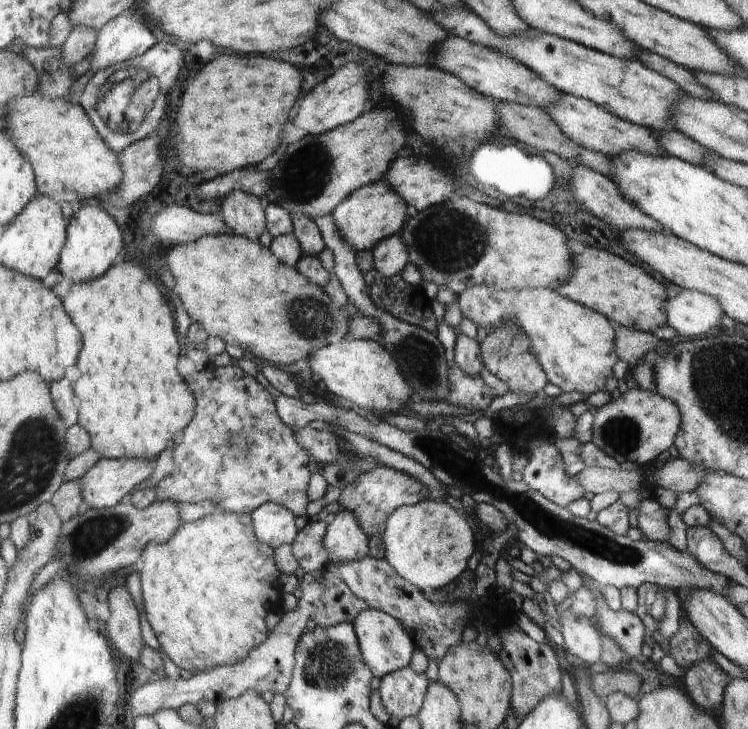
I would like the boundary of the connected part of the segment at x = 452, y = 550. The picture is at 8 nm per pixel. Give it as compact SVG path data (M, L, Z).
M424 499L415 505L404 505L389 518L382 539L385 546L385 558L392 568L408 582L417 586L422 592L436 592L448 586L466 570L468 558L474 552L474 532L468 524L468 516L454 510L446 501L440 499Z

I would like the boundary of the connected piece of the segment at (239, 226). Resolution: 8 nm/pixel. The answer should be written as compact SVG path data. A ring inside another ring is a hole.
M242 189L231 190L222 198L222 218L232 234L248 237L260 236L266 228L265 208L260 198Z

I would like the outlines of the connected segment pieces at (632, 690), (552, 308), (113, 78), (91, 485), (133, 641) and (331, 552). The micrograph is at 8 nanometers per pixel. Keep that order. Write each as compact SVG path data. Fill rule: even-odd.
M610 670L591 676L593 689L603 699L613 692L623 692L631 697L638 696L642 682L636 671Z
M488 285L468 287L458 295L457 303L464 317L478 326L486 327L487 334L502 323L516 323L531 338L531 351L537 356L547 374L548 382L562 388L563 392L583 392L590 395L604 390L606 380L612 376L612 366L618 355L615 349L615 324L602 313L588 308L578 301L561 295L556 289L540 288L500 291Z
M164 39L142 56L97 72L85 86L79 103L85 106L107 143L122 153L160 128L168 116L168 94L174 88L182 66L184 54L174 42ZM145 118L146 124L140 128ZM139 128L140 132L135 132Z
M158 457L102 459L84 475L86 508L110 508L120 504L136 486L151 480Z
M126 583L117 586L110 592L108 600L112 615L107 626L112 642L122 655L132 660L141 660L146 646L142 634L142 614L130 588Z
M348 509L340 510L328 524L323 538L326 556L321 557L322 565L335 570L340 561L359 559L368 555L370 536L364 532L357 516Z

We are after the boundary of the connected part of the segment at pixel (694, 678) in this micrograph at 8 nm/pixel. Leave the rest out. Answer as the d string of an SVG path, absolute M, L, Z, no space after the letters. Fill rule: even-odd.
M708 659L691 664L683 673L686 692L693 703L704 711L718 710L732 678Z

